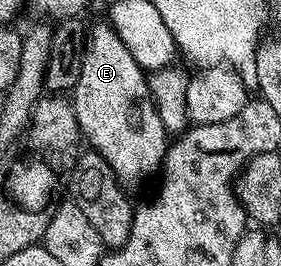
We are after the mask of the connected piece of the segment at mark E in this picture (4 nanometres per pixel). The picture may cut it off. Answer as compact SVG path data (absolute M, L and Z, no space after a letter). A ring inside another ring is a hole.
M102 21L89 28L88 39L86 54L82 57L82 72L72 88L72 102L78 128L82 131L82 139L90 142L87 144L98 151L100 157L108 161L108 165L112 165L112 173L116 173L119 183L138 183L161 168L162 160L166 158L168 132L150 93L147 72L136 61L136 57L128 53L128 45L120 41L116 29L111 27L109 22Z

